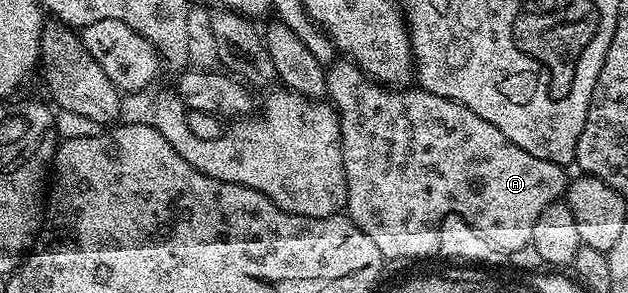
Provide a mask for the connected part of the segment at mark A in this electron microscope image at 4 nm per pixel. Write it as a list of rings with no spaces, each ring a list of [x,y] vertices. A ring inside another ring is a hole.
[[[339,59],[326,70],[327,91],[326,96],[330,104],[335,106],[335,112],[339,114],[339,143],[343,147],[343,166],[345,167],[345,179],[347,180],[347,204],[346,216],[351,218],[352,223],[361,227],[369,239],[373,239],[377,251],[388,261],[415,261],[418,257],[435,257],[438,254],[439,225],[450,213],[455,213],[461,219],[467,221],[483,237],[488,246],[500,249],[503,255],[520,250],[521,247],[531,244],[533,235],[533,223],[545,211],[545,207],[552,205],[566,194],[569,184],[568,170],[564,166],[553,163],[549,159],[537,159],[537,155],[529,155],[529,151],[521,151],[493,123],[485,123],[481,115],[473,115],[469,107],[457,103],[453,99],[445,99],[441,95],[433,95],[429,91],[418,87],[388,87],[372,81],[367,74],[362,73],[358,67],[346,60]]]

